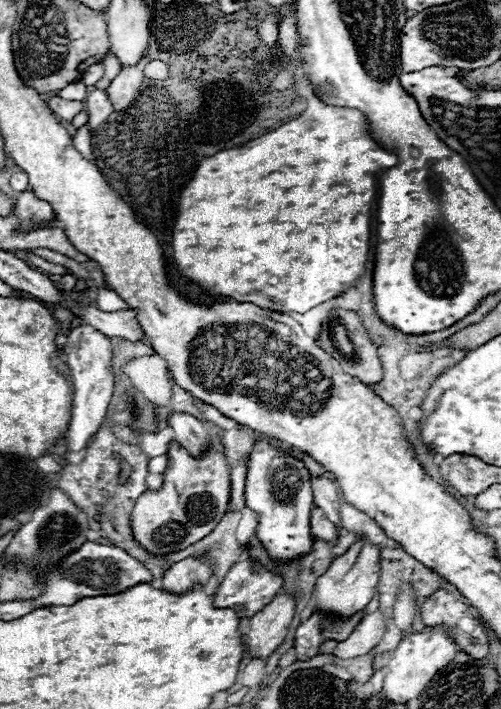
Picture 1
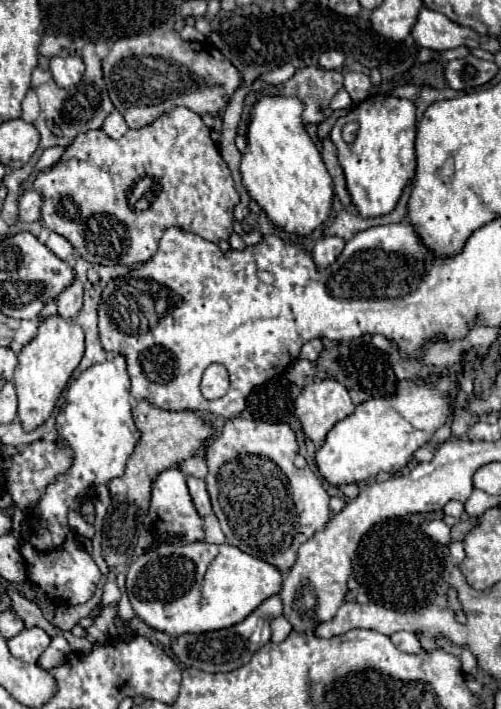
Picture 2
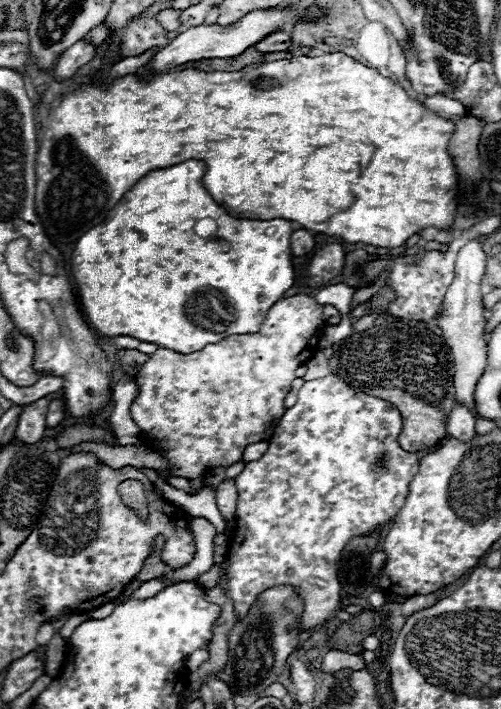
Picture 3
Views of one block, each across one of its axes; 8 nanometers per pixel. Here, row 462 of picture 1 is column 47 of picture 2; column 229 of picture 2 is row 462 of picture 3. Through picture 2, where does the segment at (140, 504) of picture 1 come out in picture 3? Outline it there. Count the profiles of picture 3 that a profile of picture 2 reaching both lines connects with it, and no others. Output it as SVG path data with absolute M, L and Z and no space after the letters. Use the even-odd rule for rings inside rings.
M296 294L296 296L290 296L290 298L282 298L278 300L278 304L270 310L270 314L266 316L262 328L254 334L234 334L234 336L228 336L224 340L220 340L218 344L210 344L206 348L202 348L200 352L194 352L190 356L182 356L182 354L176 354L176 352L170 352L166 348L158 348L156 352L150 354L150 358L138 368L138 374L134 376L136 384L138 384L138 396L134 398L132 406L130 406L130 416L134 420L134 424L138 428L142 428L142 434L146 434L146 438L154 440L154 442L160 442L158 446L158 454L162 454L166 460L170 460L170 474L172 476L180 476L180 478L188 478L188 480L194 480L194 478L202 478L208 470L212 468L218 468L218 466L230 466L230 464L236 464L242 460L242 452L248 444L254 444L254 442L268 442L270 436L272 436L272 430L270 430L270 424L274 420L280 420L282 414L284 414L284 398L286 394L290 392L290 384L294 380L294 370L304 364L310 356L314 356L314 352L320 348L320 338L324 334L324 328L326 328L326 322L324 322L324 306L322 304L316 304L316 300L312 296L304 296L304 294Z

